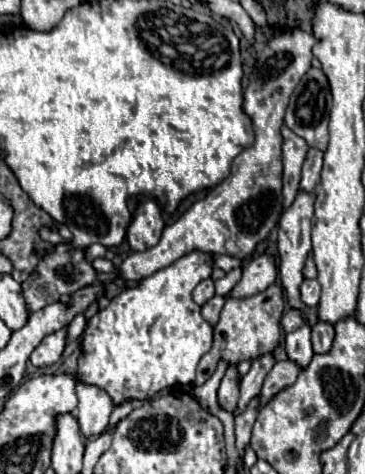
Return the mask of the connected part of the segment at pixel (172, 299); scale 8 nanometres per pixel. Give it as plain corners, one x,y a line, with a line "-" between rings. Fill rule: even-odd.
191,251
175,263
141,279
137,287
125,289
117,297
113,297
111,303
105,309
97,311
87,323
83,335
83,355
79,357
77,369
81,381
105,389
115,405
127,399
149,399
157,391
173,387
177,383
193,383
199,359
213,345
213,329
201,317
201,307
193,301
191,293
199,281
211,277
211,271
213,255
205,251

